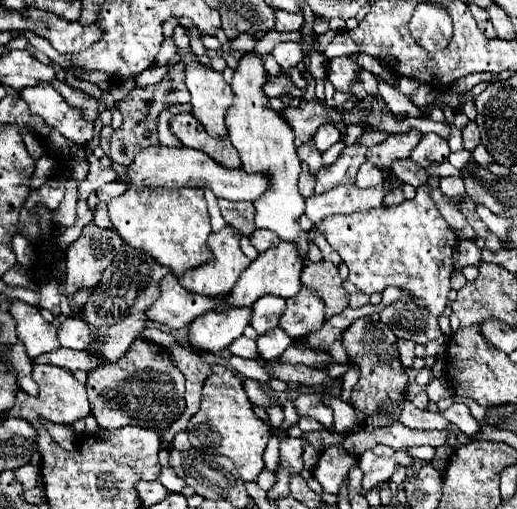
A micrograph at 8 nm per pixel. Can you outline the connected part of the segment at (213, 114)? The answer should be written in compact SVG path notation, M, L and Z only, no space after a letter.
M177 24L171 38L173 38L173 42L175 42L177 54L181 56L179 62L185 64L185 86L187 86L187 90L191 92L193 114L195 114L195 118L205 126L205 130L207 130L209 134L213 134L213 136L223 136L223 134L227 134L223 116L225 116L225 110L233 104L233 90L231 90L231 86L223 80L223 74L221 74L221 72L217 72L217 70L201 64L201 62L195 58L193 50L191 50L191 44L189 44L189 34L191 34L191 30L189 30L187 26Z

